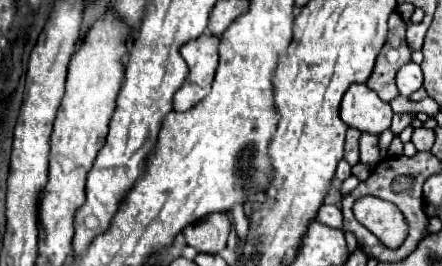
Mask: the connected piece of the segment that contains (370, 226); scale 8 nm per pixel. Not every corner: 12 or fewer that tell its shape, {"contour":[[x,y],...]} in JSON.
{"contour":[[356,201],[354,215],[388,249],[398,249],[408,225],[394,203]]}

